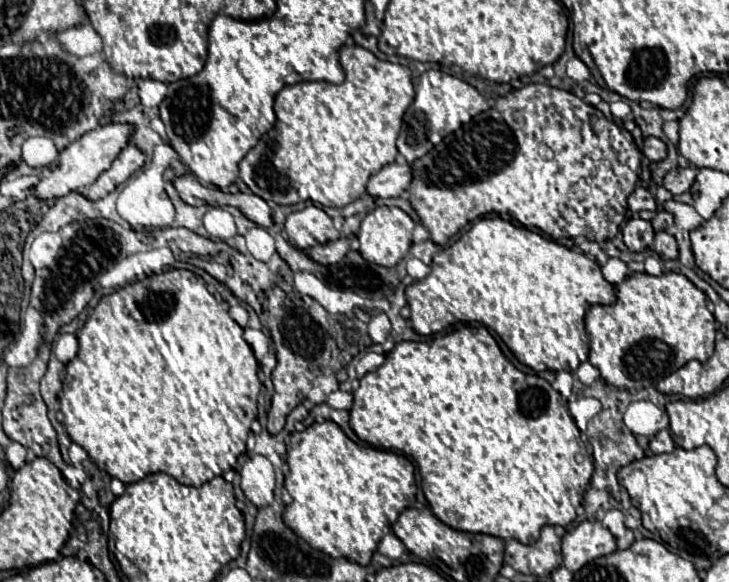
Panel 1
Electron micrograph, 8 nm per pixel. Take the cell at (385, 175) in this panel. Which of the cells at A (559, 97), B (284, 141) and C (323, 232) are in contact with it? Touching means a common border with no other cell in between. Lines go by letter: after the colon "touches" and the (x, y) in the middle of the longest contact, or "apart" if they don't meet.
A: touches (410, 179)
B: touches (376, 172)
C: apart

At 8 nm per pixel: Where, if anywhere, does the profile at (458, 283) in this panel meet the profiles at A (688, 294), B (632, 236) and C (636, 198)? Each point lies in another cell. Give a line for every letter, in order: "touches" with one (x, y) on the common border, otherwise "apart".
A: touches (584, 319)
B: apart
C: apart

